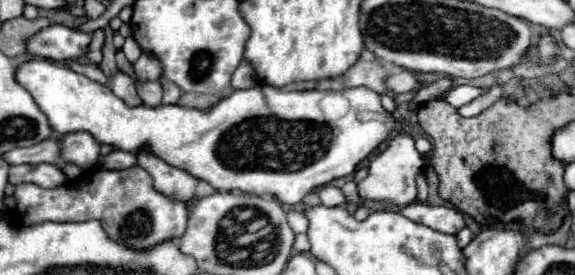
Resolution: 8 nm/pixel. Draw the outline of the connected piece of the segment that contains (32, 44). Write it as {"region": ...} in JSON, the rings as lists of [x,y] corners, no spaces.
{"region":[[[61,24],[49,26],[27,40],[27,52],[55,62],[73,62],[85,54],[93,32],[79,32]]]}

